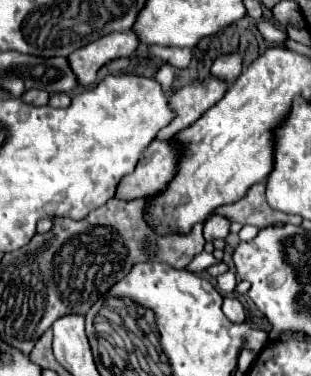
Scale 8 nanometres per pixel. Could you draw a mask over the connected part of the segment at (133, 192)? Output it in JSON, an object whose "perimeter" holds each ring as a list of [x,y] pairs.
{"perimeter":[[[153,141],[139,159],[135,171],[117,187],[117,199],[149,199],[163,191],[177,171],[177,151],[169,141]]]}

